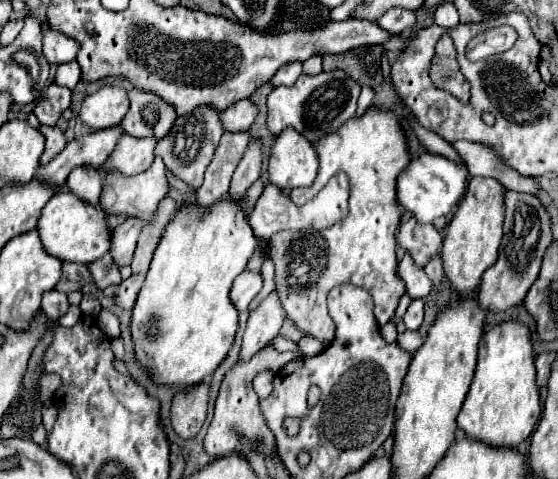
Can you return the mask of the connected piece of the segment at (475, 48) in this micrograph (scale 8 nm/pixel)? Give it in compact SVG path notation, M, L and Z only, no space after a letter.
M492 27L480 35L476 35L468 47L466 47L466 55L472 61L480 61L486 59L490 55L502 53L506 49L510 49L516 41L516 31L512 31L512 27Z

